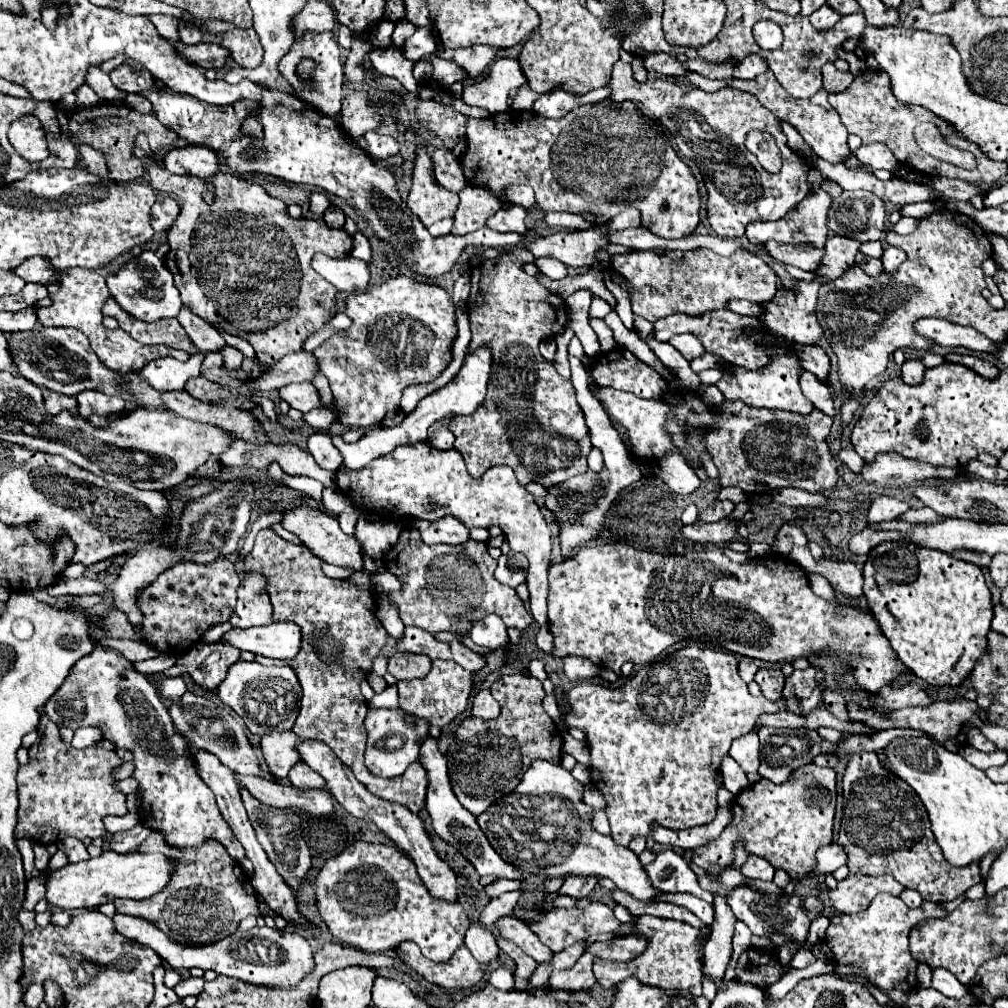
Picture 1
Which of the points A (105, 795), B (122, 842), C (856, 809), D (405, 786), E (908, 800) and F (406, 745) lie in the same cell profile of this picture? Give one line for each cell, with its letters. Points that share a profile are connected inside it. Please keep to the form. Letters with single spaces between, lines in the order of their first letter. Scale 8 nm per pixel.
A
B
C E
D
F

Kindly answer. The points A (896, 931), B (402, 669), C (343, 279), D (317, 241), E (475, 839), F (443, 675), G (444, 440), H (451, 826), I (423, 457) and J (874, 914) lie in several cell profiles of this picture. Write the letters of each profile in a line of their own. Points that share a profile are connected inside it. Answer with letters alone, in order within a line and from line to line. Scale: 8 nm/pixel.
A J
B
C
D
E H
F
G
I

